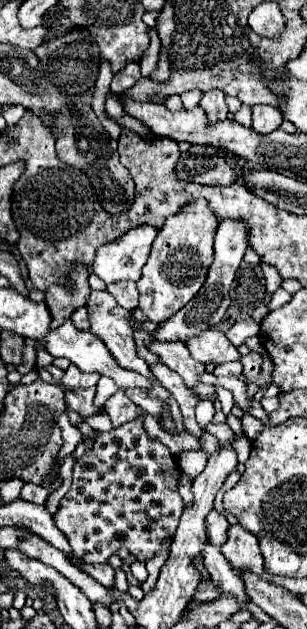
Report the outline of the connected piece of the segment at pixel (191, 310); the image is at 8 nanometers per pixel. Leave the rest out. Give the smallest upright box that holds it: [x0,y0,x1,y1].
[153,219,251,341]

